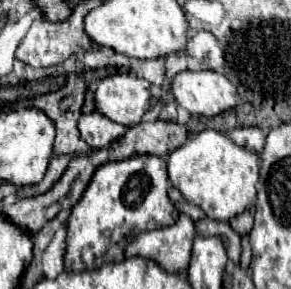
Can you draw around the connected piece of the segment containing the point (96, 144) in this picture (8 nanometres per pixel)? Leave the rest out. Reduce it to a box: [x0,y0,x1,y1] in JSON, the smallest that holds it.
[78,112,126,148]

